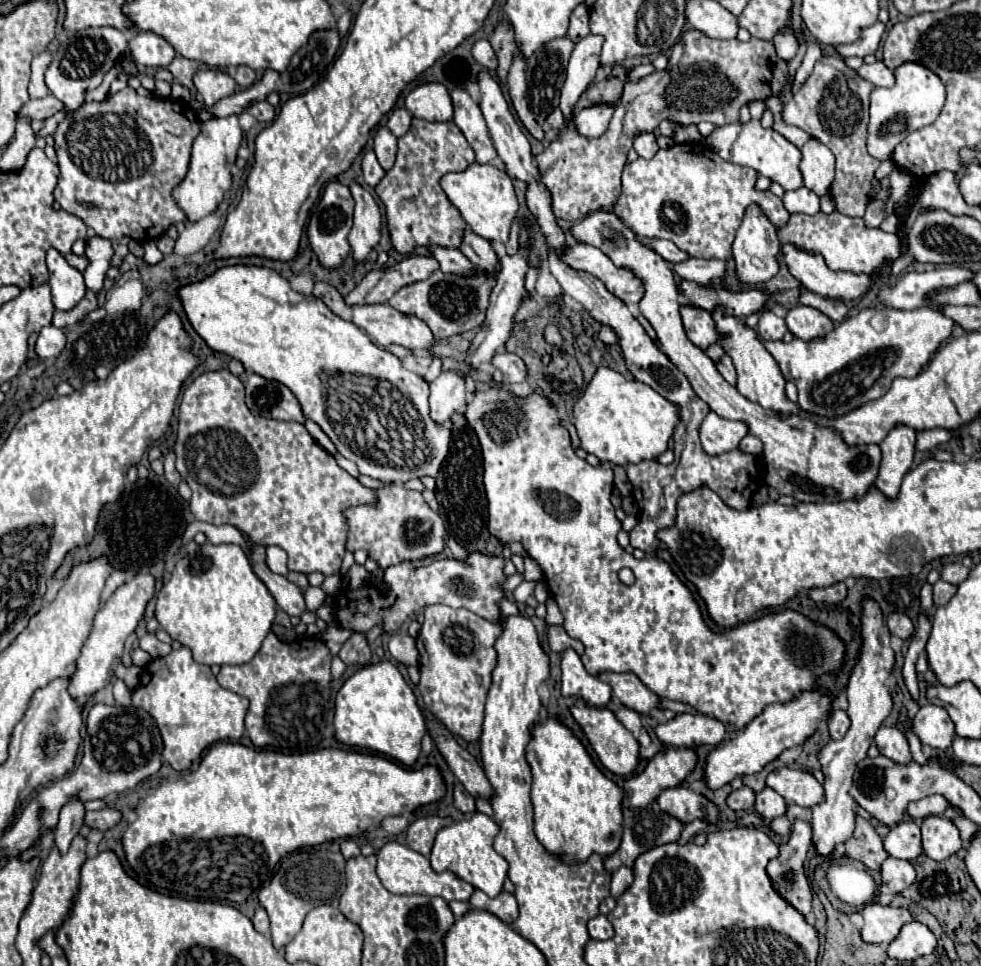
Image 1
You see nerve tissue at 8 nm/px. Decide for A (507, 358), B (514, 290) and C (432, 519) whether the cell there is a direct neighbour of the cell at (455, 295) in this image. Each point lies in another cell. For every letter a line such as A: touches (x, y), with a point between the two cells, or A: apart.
A: apart
B: touches (488, 300)
C: apart

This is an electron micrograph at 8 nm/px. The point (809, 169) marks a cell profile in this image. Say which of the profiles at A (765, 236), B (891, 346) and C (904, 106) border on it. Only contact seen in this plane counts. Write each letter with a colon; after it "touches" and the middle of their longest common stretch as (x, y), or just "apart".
A: apart
B: apart
C: apart

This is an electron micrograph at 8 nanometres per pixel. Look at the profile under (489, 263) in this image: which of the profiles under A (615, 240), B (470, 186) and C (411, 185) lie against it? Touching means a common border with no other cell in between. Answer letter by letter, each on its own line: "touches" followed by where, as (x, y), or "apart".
A: apart
B: touches (479, 235)
C: touches (462, 237)

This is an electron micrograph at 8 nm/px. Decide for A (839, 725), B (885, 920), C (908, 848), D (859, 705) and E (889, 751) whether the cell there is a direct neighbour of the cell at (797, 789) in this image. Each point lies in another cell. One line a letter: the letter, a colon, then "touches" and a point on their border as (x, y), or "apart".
A: apart
B: apart
C: apart
D: touches (824, 797)
E: apart

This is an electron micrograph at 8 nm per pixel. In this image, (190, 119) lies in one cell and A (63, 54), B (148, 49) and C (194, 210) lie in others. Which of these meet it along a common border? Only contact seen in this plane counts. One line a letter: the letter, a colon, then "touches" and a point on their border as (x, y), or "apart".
A: touches (77, 108)
B: apart
C: touches (184, 176)

